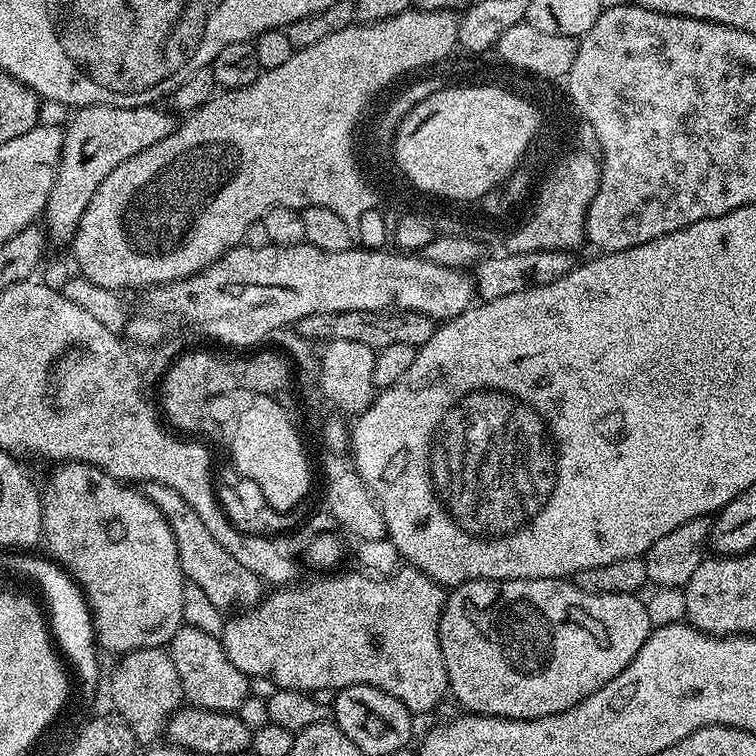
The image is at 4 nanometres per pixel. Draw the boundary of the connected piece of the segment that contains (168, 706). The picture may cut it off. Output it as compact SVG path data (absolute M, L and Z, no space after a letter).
M164 648L127 652L119 660L110 678L110 698L115 713L131 730L139 745L151 745L167 729L172 715L182 707L184 691L178 669Z

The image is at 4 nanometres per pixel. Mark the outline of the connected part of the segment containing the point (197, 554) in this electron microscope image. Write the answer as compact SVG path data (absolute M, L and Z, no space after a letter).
M158 482L145 483L142 491L145 498L163 514L174 534L178 562L187 583L198 586L198 590L202 590L202 594L206 594L206 598L210 598L210 602L214 602L214 606L218 606L218 610L225 614L247 612L249 608L260 603L262 599L260 579L250 574L250 570L246 570L246 566L241 566L230 554L226 554L226 550L222 550L222 546L215 541L210 530L206 530L202 518L198 518L194 506L190 506L190 502L182 498L182 494Z

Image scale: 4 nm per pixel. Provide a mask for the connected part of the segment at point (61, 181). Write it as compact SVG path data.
M96 104L75 111L65 127L63 150L54 186L50 186L50 198L42 217L47 239L51 243L53 240L56 244L67 245L71 241L82 214L86 214L90 198L94 198L94 190L102 186L110 170L140 153L142 149L155 142L162 142L166 134L176 129L177 117L171 111L161 108L155 105L130 108Z

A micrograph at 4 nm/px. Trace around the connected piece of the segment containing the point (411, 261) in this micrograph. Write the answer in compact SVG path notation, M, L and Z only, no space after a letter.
M269 242L265 244L263 248L250 248L247 246L231 248L226 255L222 258L218 258L210 266L206 266L198 274L188 276L184 280L167 285L167 287L163 289L164 308L168 312L173 312L174 315L180 316L182 323L189 324L192 328L197 328L202 335L209 336L210 339L217 340L220 344L229 344L232 348L240 348L236 350L252 350L257 346L263 345L263 340L266 339L271 332L276 332L279 328L286 327L287 324L288 327L295 326L297 322L310 314L330 314L331 312L341 312L342 310L366 310L367 312L373 312L374 310L390 310L393 308L394 310L414 310L415 312L426 314L433 322L443 322L453 320L458 314L462 314L466 309L472 307L474 303L474 280L471 275L465 274L461 269L434 266L434 262L426 262L421 259L418 254L401 254L396 250L391 250L392 252L372 251L376 250L369 250L364 246L353 246L346 249L345 252L327 252L326 250L318 250L313 244L307 242L301 242L299 244L274 244Z

